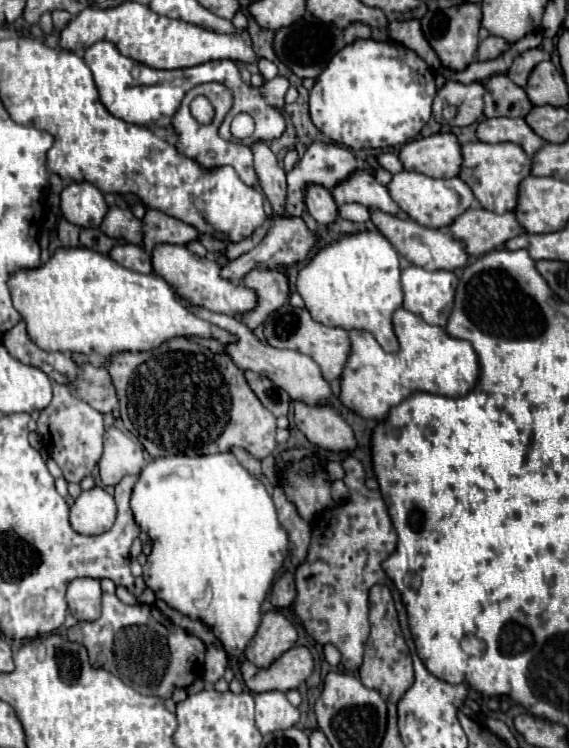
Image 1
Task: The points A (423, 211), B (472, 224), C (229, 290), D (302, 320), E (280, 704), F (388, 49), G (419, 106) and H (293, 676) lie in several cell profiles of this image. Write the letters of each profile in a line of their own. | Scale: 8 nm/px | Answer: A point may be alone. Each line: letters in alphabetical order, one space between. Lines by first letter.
A
B
C
D
E
F G
H

